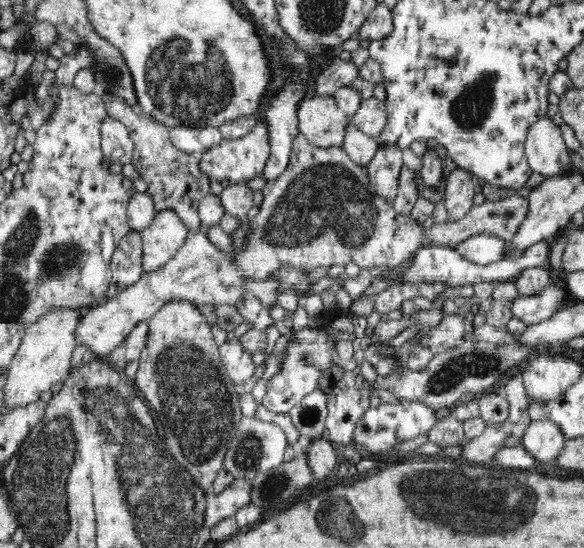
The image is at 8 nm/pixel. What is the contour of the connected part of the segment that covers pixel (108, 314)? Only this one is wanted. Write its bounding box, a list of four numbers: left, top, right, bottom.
[76,133,529,360]

